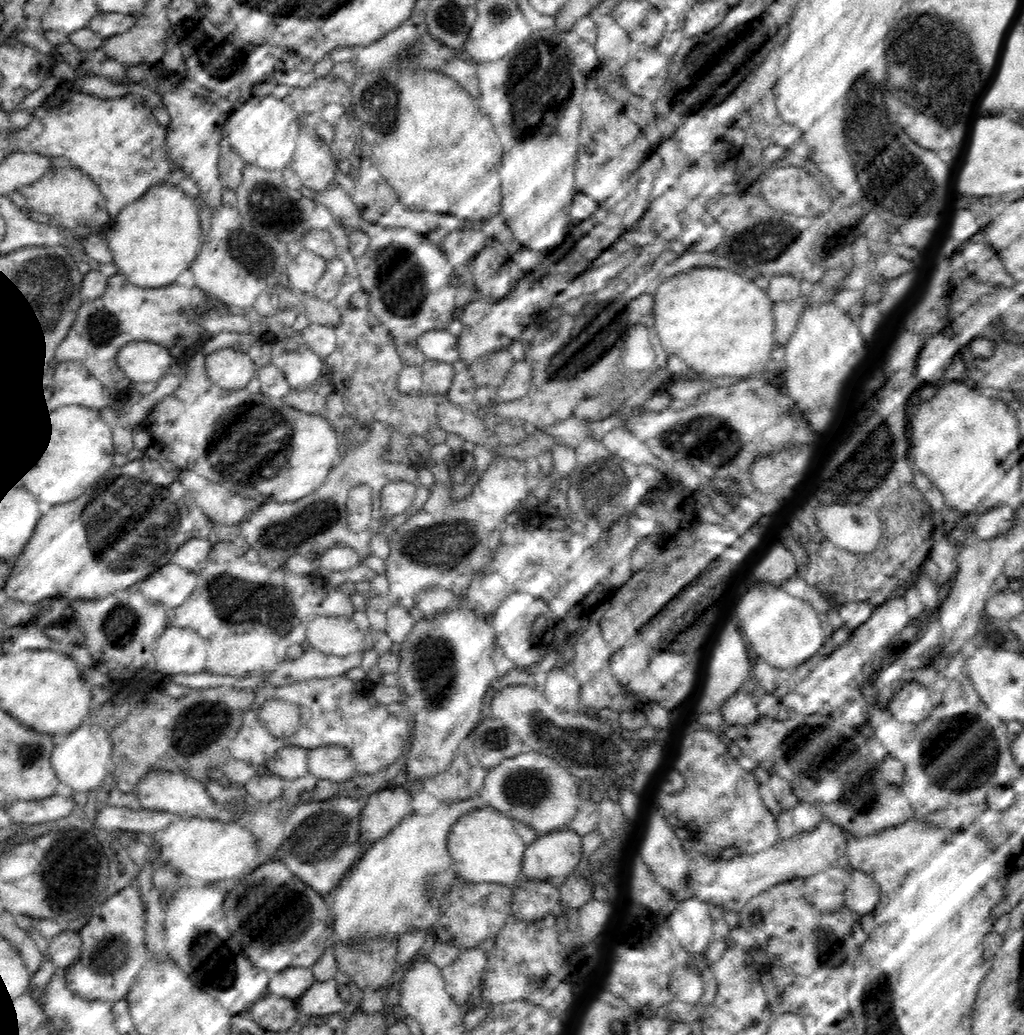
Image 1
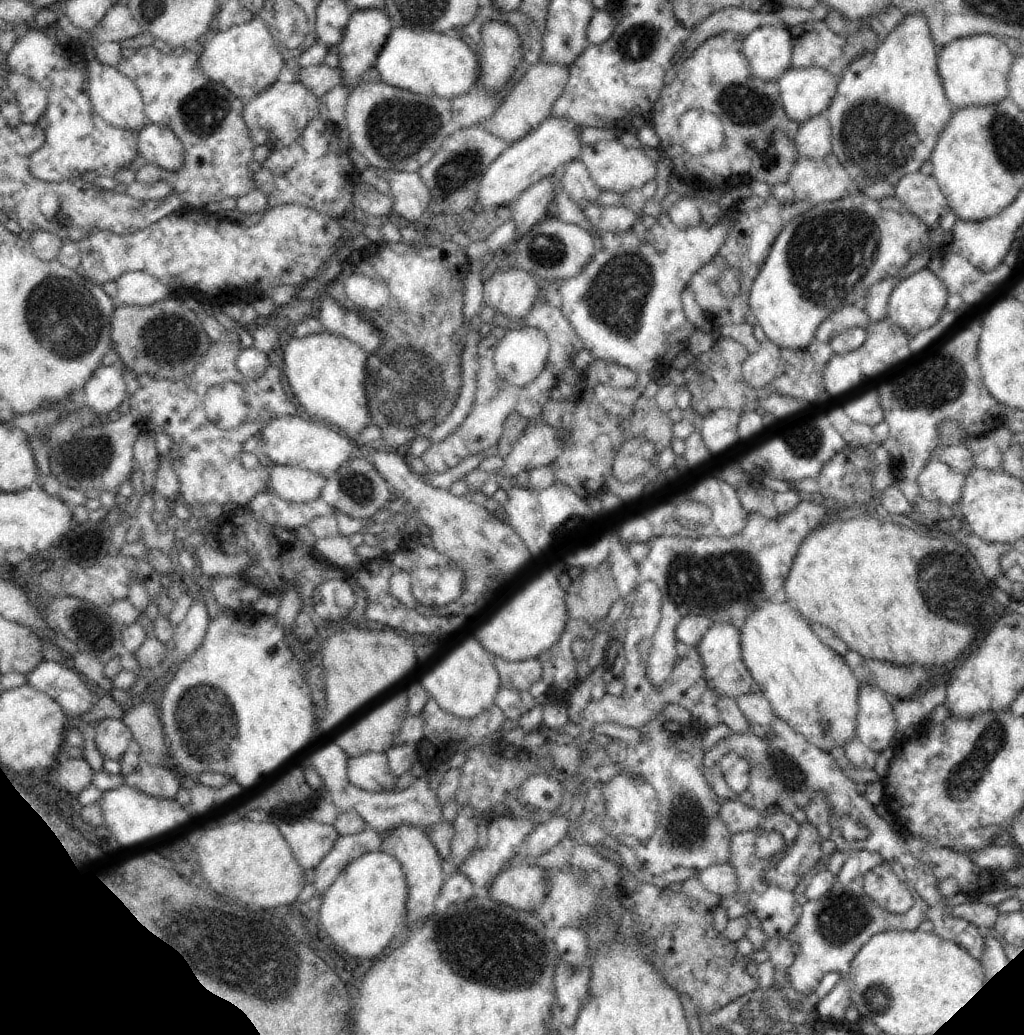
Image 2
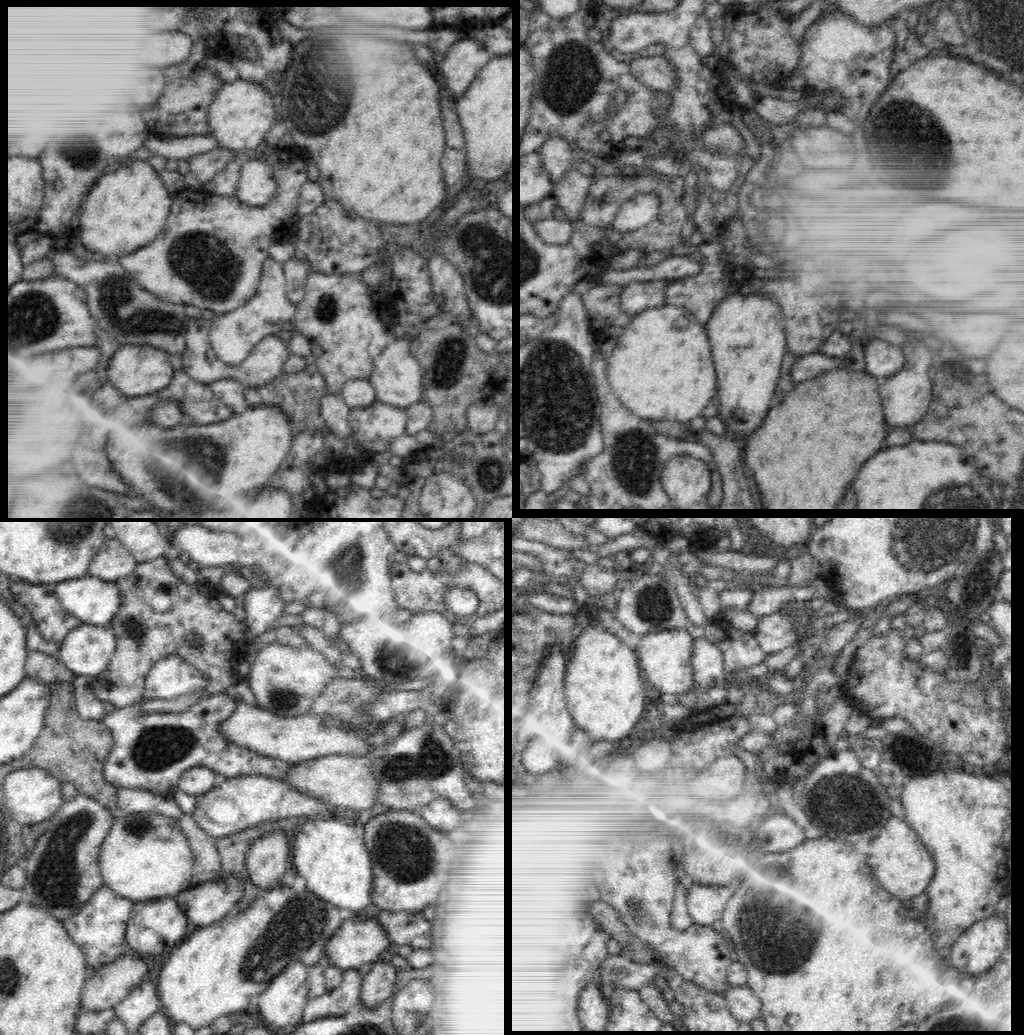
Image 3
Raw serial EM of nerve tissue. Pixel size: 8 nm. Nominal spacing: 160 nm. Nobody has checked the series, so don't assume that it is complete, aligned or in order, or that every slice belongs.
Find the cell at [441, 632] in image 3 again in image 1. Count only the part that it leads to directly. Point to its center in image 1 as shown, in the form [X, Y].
[526, 628]

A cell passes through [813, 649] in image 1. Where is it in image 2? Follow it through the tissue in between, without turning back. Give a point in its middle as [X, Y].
[291, 440]

